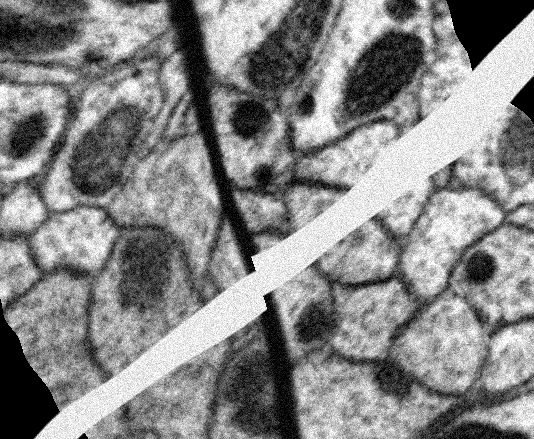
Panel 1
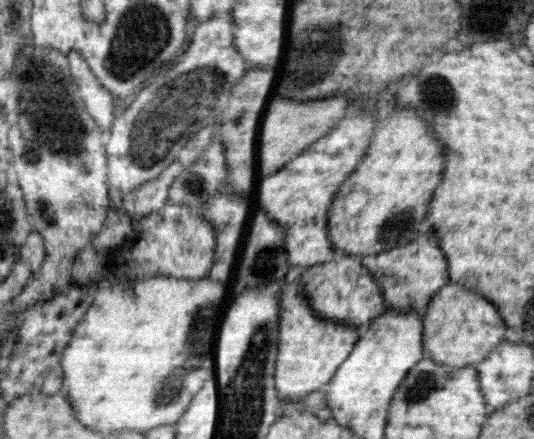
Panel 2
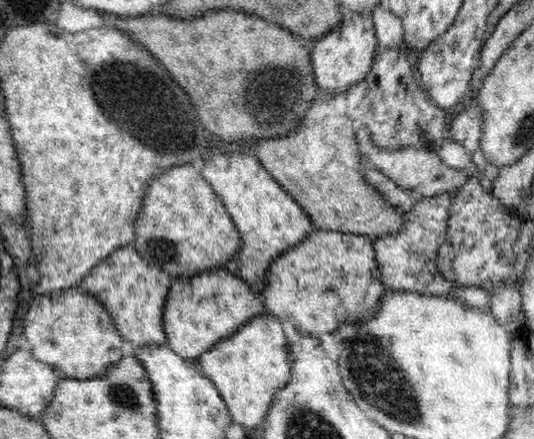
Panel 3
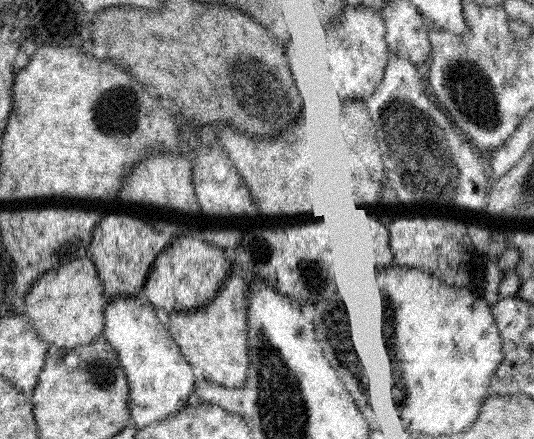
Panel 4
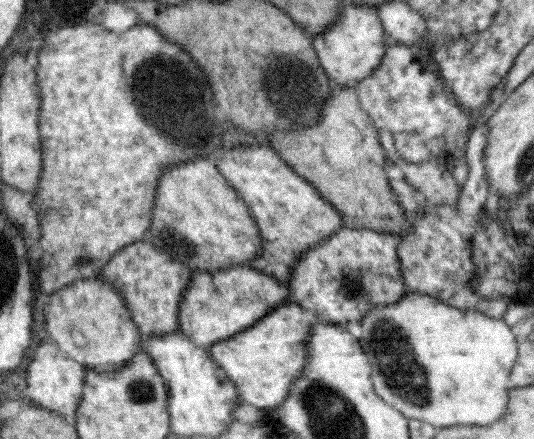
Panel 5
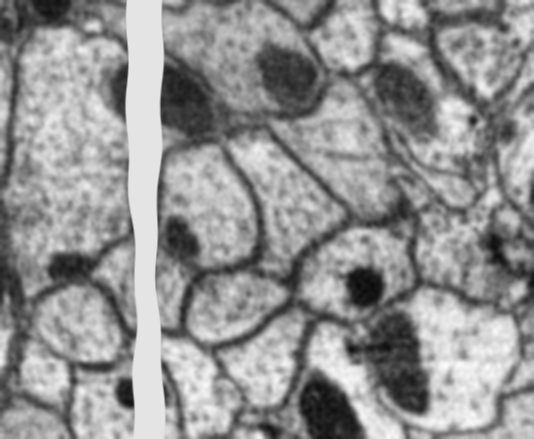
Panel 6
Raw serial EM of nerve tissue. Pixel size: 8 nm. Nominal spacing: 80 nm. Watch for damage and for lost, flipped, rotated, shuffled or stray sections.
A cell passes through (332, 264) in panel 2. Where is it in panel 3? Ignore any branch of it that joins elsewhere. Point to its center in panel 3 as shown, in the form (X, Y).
(198, 311)

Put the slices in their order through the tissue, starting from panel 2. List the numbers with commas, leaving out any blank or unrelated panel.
2, 4, 1, 6, 5, 3

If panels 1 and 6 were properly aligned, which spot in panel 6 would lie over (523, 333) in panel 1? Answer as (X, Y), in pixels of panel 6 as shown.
(53, 391)

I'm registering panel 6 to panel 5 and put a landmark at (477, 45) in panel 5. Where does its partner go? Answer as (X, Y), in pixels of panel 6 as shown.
(491, 45)

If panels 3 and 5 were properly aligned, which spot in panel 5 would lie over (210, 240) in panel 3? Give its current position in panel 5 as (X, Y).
(241, 243)

